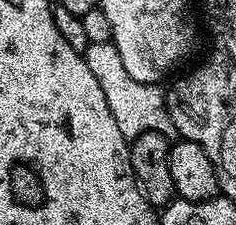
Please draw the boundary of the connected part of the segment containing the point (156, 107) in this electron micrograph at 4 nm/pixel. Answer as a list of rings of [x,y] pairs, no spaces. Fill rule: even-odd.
[[[111,42],[109,44],[88,44],[84,53],[88,70],[92,70],[96,82],[100,82],[100,90],[104,90],[104,99],[108,102],[108,110],[112,110],[112,118],[116,118],[116,126],[120,126],[120,134],[126,140],[135,140],[145,132],[159,132],[164,138],[173,141],[178,136],[176,126],[166,109],[166,94],[158,84],[136,82],[128,70],[124,70],[124,62],[120,62],[120,50]]]

